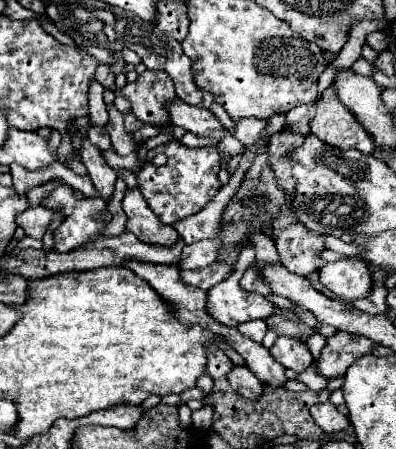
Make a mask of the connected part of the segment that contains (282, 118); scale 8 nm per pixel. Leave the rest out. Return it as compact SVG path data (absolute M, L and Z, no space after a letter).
M274 115L266 121L266 135L274 135L278 131L282 131L286 125L286 115Z

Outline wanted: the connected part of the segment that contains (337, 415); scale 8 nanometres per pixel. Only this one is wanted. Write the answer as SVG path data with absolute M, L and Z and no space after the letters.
M318 403L310 409L312 419L316 421L316 425L324 431L324 433L336 433L336 431L344 431L348 429L350 421L348 417L344 417L332 403Z

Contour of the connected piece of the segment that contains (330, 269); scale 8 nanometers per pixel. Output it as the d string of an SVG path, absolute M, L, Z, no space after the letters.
M336 261L328 263L320 273L320 283L340 299L364 299L372 291L372 271L360 261Z

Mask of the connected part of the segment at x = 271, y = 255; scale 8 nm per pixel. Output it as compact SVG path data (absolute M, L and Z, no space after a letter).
M250 233L248 241L252 241L258 261L264 261L264 263L278 263L280 261L270 235L266 235L266 233Z

